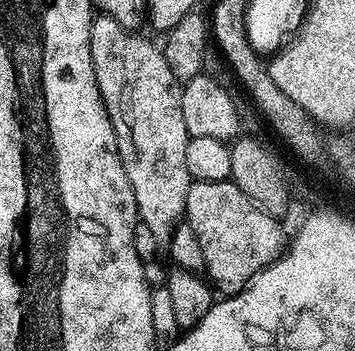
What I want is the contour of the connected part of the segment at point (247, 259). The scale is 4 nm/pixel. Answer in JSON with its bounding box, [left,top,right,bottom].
[184,179,286,294]

